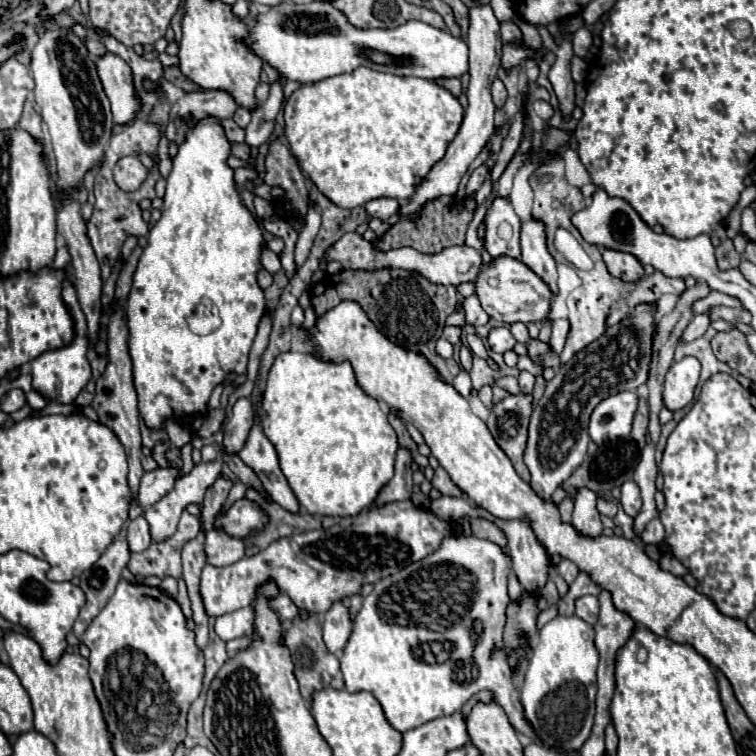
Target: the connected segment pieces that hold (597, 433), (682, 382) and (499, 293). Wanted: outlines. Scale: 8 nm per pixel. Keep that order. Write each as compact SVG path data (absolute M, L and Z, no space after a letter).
M621 391L617 395L609 395L607 399L603 399L591 415L589 423L591 439L597 445L603 445L607 439L629 435L637 407L639 407L637 391Z
M683 357L669 367L663 383L663 401L671 411L683 409L693 401L699 371L701 363L695 357Z
M509 257L493 259L493 263L485 265L485 271L479 273L475 287L477 287L477 297L481 301L481 307L495 321L509 323L509 325L515 321L521 321L527 325L549 317L553 293L549 285L539 275L535 275L523 261L509 259Z

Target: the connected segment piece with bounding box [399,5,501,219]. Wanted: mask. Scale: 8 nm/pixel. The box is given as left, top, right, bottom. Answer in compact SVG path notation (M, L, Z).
M477 5L477 7L469 9L467 43L469 43L469 75L471 75L471 81L469 81L469 89L467 89L469 105L465 109L465 119L461 123L457 137L453 139L445 157L441 159L441 163L437 163L429 171L429 179L425 179L425 183L421 183L421 187L417 187L417 191L409 197L409 201L399 207L399 213L407 215L411 219L417 217L417 211L425 201L437 199L441 195L455 195L457 193L457 185L459 185L463 173L467 171L471 161L481 153L487 139L495 133L495 125L493 125L495 105L491 101L489 91L491 91L491 83L495 81L497 71L501 67L501 63L499 63L499 59L501 59L501 33L499 33L499 21L497 21L491 5Z

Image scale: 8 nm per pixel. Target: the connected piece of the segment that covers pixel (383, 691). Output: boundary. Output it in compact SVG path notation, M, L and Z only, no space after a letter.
M453 537L445 539L433 555L427 555L425 559L403 567L399 573L377 581L371 595L363 599L363 607L353 623L353 635L349 637L341 657L345 689L349 693L373 693L381 703L387 721L401 733L421 727L431 719L455 713L469 701L471 695L481 689L489 689L495 693L497 703L503 705L511 725L533 739L533 731L529 731L529 723L525 723L521 711L519 693L513 687L511 667L503 647L503 629L507 621L505 611L509 605L509 569L509 555L505 555L495 543L477 537Z

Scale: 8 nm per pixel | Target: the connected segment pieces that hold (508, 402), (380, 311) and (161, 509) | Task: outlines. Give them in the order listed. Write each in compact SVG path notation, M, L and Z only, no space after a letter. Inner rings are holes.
M507 395L503 401L495 403L487 427L497 441L497 445L511 459L515 471L523 481L529 481L529 471L523 461L523 451L527 445L527 425L531 419L531 395Z
M383 267L375 271L343 269L337 275L325 275L311 289L311 305L317 317L325 315L329 309L337 307L343 301L359 303L367 317L389 341L417 355L423 355L443 379L451 381L459 373L459 365L453 359L443 359L435 351L437 339L443 335L445 319L453 313L457 305L457 289L453 285L431 283L417 271Z
M207 461L196 464L188 475L177 479L173 491L161 501L145 509L145 519L151 527L153 541L163 541L177 531L177 521L189 503L201 503L205 489L221 475L221 461Z

